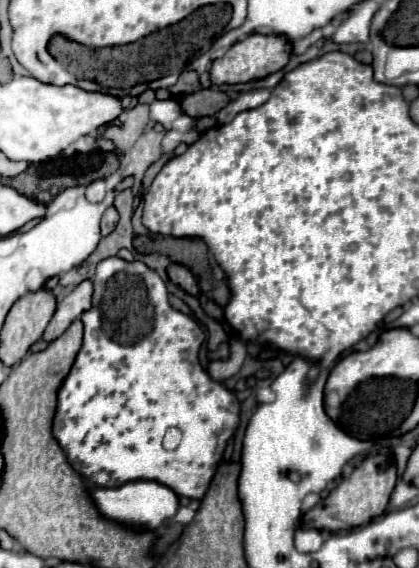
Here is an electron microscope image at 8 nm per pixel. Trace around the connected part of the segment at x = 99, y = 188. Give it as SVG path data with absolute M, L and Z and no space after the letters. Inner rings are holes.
M95 180L87 186L87 200L89 202L101 202L107 194L107 186L105 186L105 180Z

